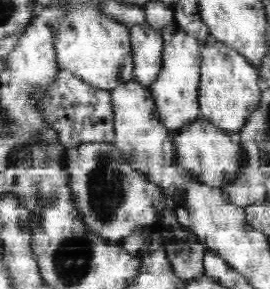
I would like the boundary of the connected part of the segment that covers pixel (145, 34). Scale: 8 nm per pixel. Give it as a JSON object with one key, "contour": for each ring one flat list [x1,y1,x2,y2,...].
{"contour":[[148,24,134,25,130,29,133,79,144,86,152,86,159,79,165,65,165,42,161,30]]}

